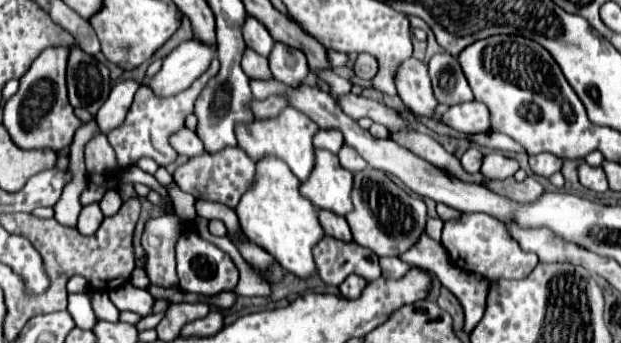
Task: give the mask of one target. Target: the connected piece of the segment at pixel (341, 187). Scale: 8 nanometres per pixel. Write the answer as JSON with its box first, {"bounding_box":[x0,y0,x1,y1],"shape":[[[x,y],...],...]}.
{"bounding_box":[300,149,352,217],"shape":[[[314,149],[314,173],[310,173],[306,183],[300,183],[300,193],[318,209],[328,209],[344,217],[352,209],[350,191],[352,173],[342,169],[334,153]]]}

